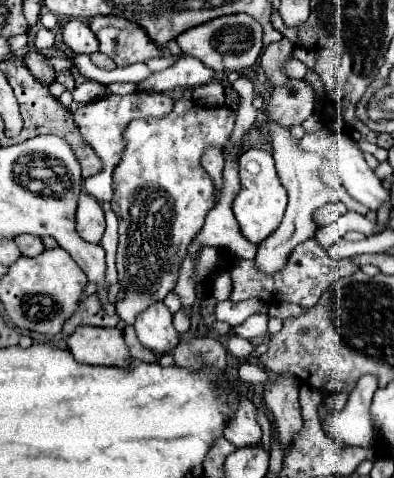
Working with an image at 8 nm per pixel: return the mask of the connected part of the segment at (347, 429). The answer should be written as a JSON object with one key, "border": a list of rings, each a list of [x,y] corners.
{"border":[[[364,375],[358,379],[354,391],[348,397],[342,413],[332,421],[334,435],[346,447],[372,447],[374,431],[370,425],[370,403],[374,391],[378,389],[378,381],[374,375]]]}

